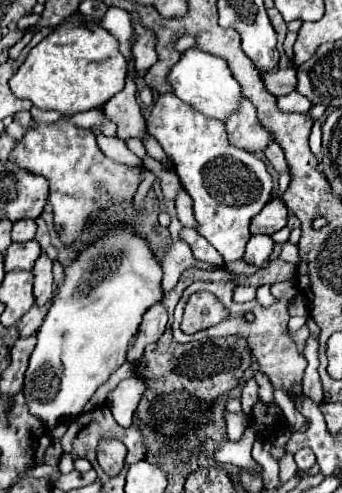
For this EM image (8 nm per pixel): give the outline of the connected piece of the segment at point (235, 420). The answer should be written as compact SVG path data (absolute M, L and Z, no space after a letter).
M228 413L226 423L228 423L228 439L230 441L240 441L242 433L246 429L246 417L238 415L238 413Z

